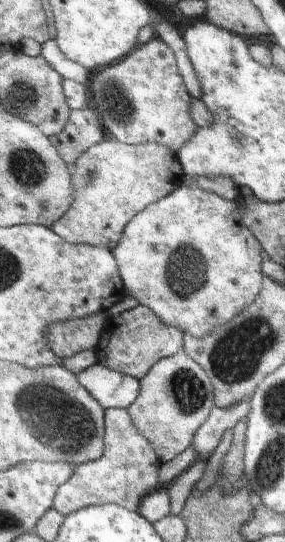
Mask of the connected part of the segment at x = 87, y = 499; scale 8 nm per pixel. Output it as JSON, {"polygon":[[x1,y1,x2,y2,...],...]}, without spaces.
{"polygon":[[108,408,105,410,102,457,74,468,70,479,58,487,54,495,53,509,68,516,92,505,116,503,124,509,137,512,141,499,158,487,159,471,160,465,154,447,142,433,136,431,127,409]]}

